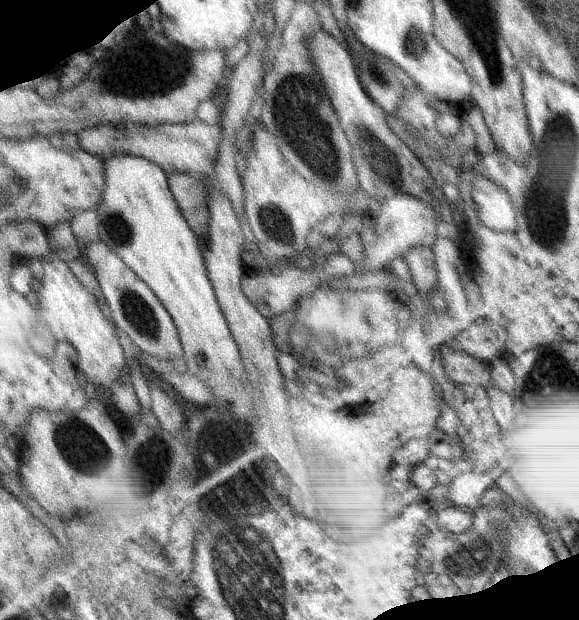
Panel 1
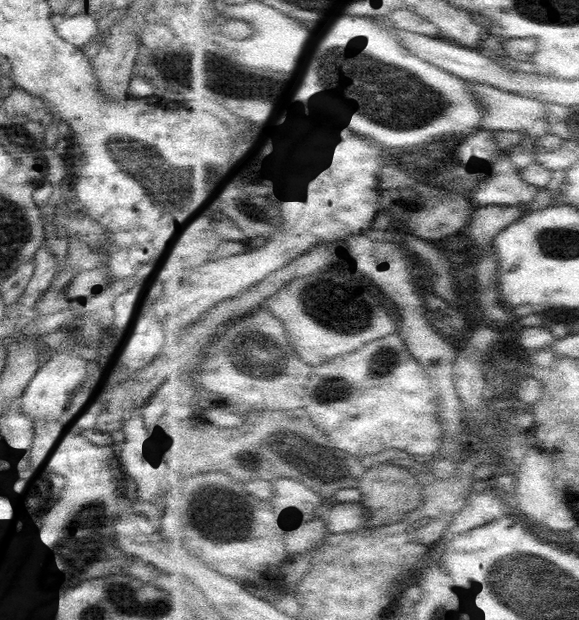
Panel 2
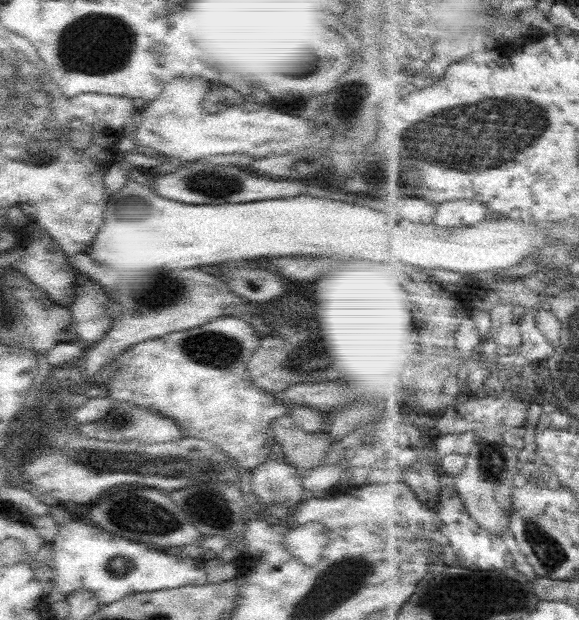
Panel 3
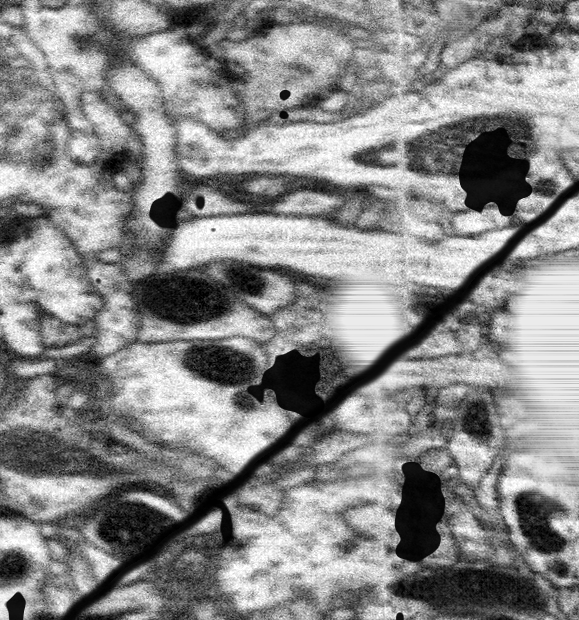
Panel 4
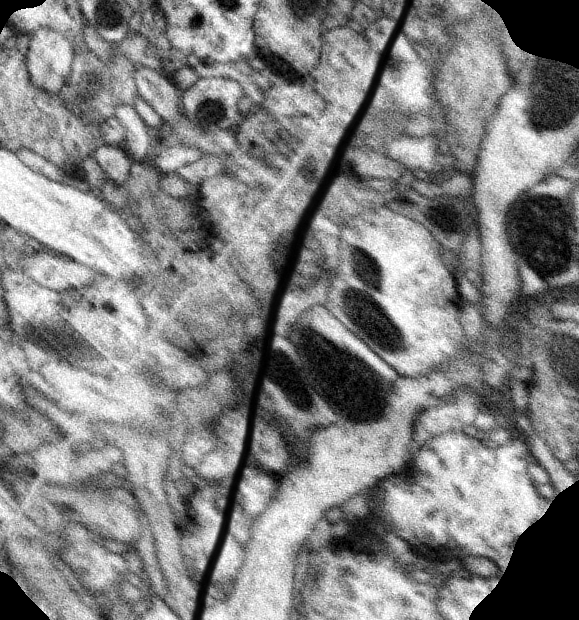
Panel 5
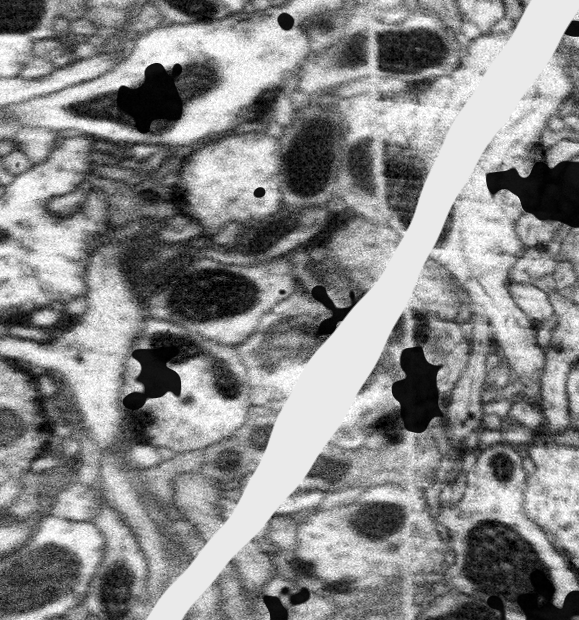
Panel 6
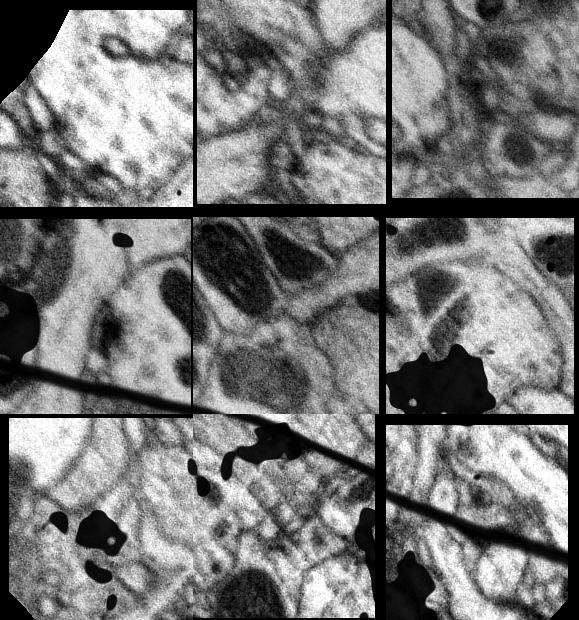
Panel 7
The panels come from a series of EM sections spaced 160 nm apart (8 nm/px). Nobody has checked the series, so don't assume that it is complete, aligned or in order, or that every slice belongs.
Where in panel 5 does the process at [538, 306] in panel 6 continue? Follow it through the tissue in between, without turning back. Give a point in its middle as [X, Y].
[114, 162]

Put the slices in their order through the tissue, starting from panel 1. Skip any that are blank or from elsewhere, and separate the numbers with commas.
1, 3, 4, 5, 7, 6, 2

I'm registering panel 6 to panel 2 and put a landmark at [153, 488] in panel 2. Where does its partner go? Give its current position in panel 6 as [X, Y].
[430, 506]

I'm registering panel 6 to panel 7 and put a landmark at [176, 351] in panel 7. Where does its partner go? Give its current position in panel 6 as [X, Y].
[206, 383]

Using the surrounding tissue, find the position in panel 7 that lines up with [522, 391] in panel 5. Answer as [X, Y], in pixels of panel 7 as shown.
[56, 223]

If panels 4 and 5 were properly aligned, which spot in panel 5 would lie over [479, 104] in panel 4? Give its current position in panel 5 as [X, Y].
[19, 373]

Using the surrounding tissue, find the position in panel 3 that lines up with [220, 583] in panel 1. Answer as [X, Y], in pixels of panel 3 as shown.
[483, 106]

